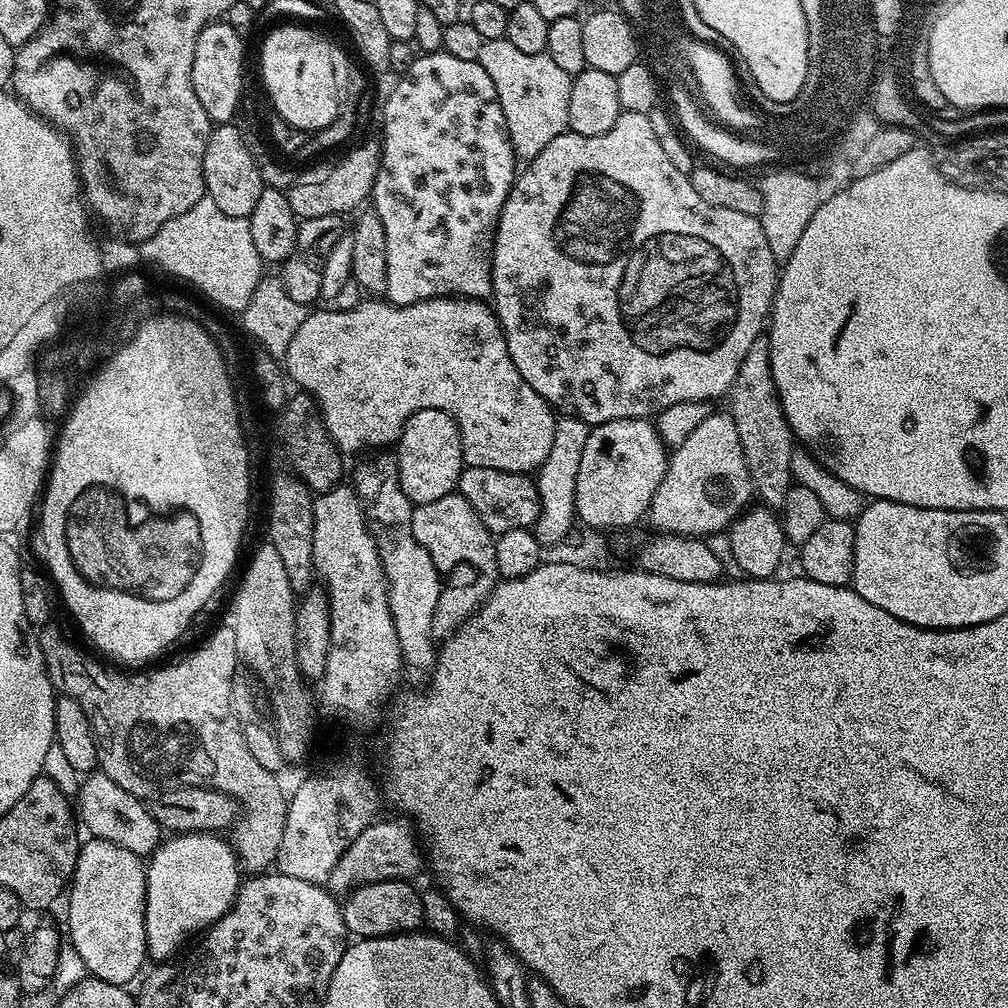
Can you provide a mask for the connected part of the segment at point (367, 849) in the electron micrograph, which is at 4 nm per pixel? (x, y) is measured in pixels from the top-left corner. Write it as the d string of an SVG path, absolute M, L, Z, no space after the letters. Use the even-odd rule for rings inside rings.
M380 818L369 824L366 830L362 830L362 834L358 834L358 838L346 850L346 854L338 858L338 866L330 870L330 878L326 882L328 891L333 894L347 894L363 884L395 880L408 874L404 872L416 872L420 867L425 867L426 856L422 851L421 841L419 844L412 837L413 825L400 820Z

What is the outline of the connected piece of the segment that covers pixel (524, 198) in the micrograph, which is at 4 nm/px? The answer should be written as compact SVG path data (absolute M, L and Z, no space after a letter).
M621 111L618 122L614 122L606 134L583 136L565 130L549 142L546 150L527 161L525 168L528 169L525 172L523 169L517 175L502 206L490 253L490 300L518 374L522 374L522 378L526 378L526 382L530 382L530 386L534 386L534 390L538 390L538 394L542 394L545 402L552 405L557 413L584 420L591 426L611 420L652 418L666 410L666 406L674 406L674 402L716 402L719 396L727 397L736 383L738 370L750 346L761 339L772 310L772 301L776 299L778 261L770 250L770 242L766 242L759 219L738 214L738 210L726 210L722 206L702 202L694 191L690 176L682 173L666 158L652 124L652 116L642 112Z

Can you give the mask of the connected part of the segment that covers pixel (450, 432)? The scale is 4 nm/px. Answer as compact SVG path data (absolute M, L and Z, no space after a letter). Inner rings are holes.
M418 410L404 423L395 445L394 463L400 474L400 485L412 505L435 502L457 491L460 475L466 467L464 441L460 439L460 426L442 410Z

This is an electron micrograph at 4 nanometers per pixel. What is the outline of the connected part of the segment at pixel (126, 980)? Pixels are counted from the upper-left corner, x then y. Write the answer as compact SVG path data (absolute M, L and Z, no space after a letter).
M88 838L81 843L80 853L78 854L78 862L76 869L70 881L70 887L66 892L66 901L68 900L68 934L66 936L70 939L70 946L78 954L78 958L82 958L84 963L85 973L89 977L101 980L102 982L110 982L111 984L118 984L121 986L131 985L131 980L136 975L141 975L140 967L143 966L144 960L148 956L148 947L146 946L146 922L144 921L144 903L146 902L146 894L148 893L148 878L146 875L146 864L141 857L136 856L130 850L126 850L122 846L118 846L114 842L106 842L105 840L97 840L95 838Z

